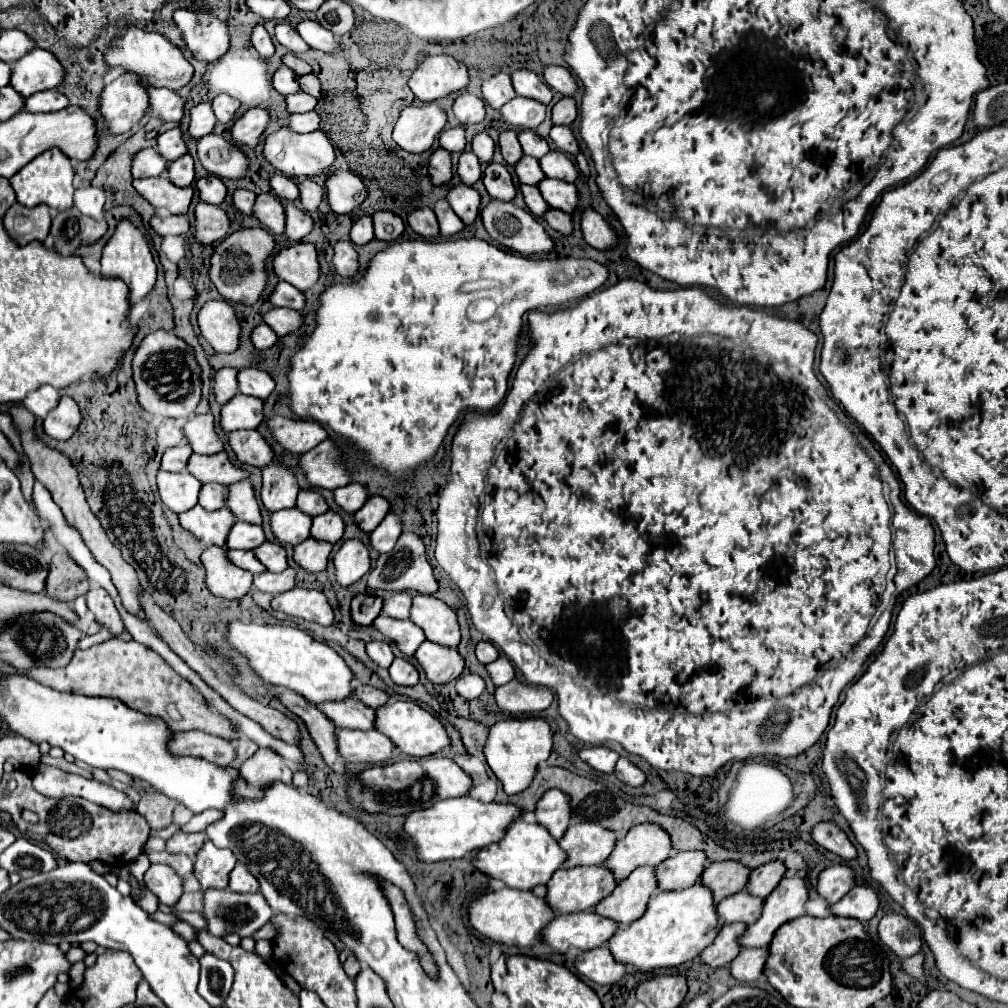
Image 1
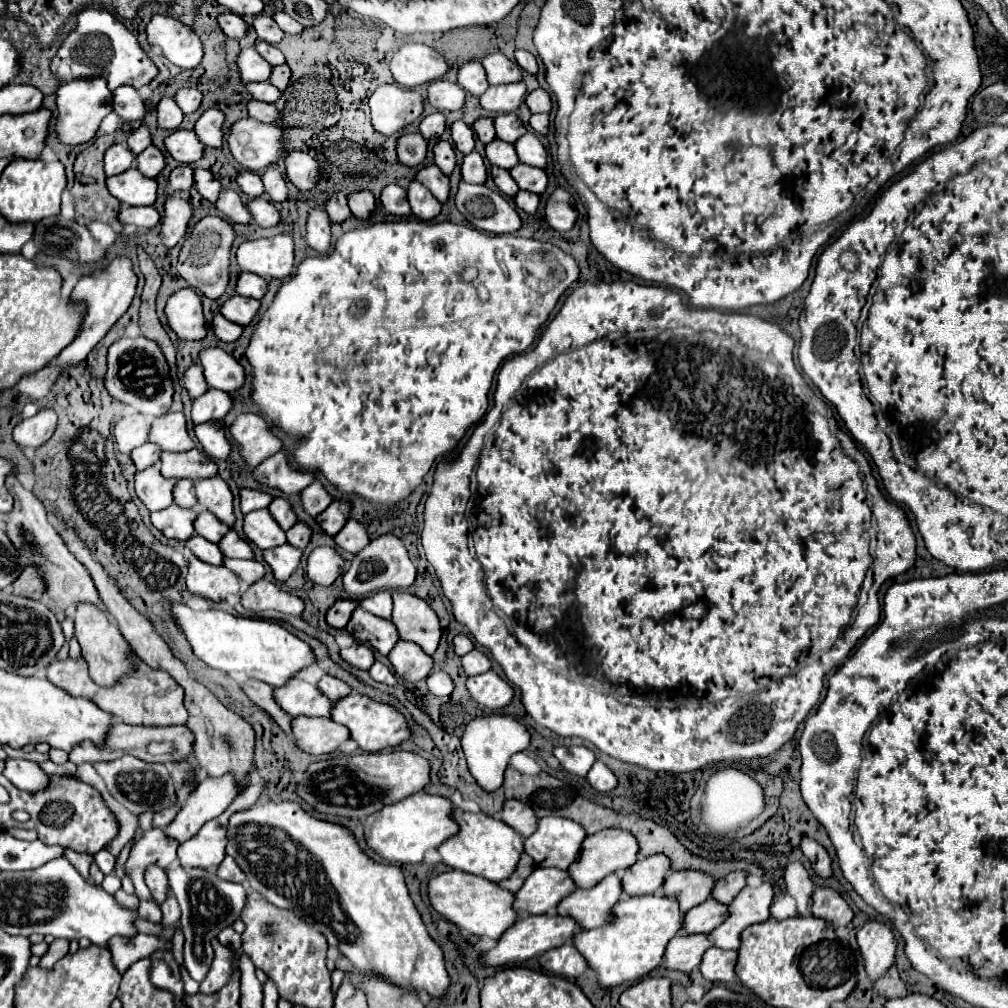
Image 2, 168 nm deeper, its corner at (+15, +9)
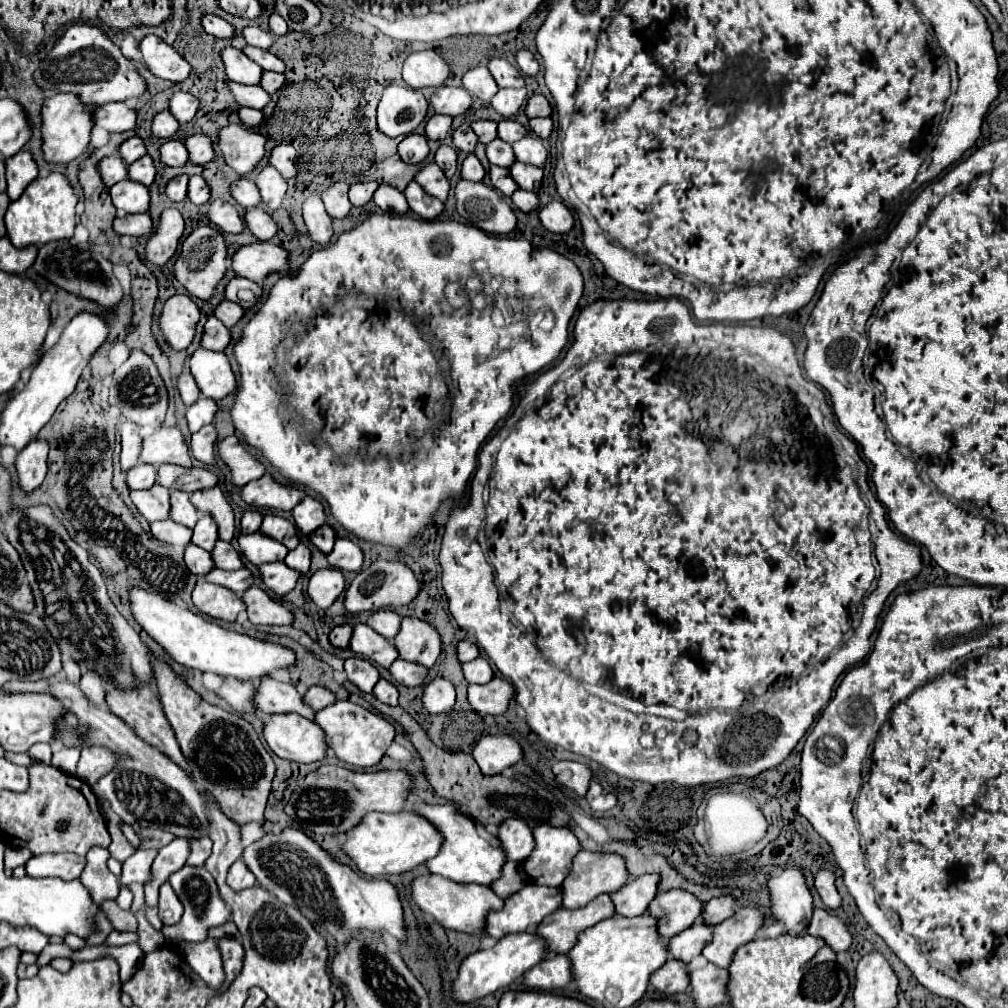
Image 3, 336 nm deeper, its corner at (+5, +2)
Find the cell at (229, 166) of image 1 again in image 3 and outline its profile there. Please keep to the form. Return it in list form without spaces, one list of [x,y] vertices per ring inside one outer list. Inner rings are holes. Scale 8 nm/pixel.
[[[168,140],[160,148],[160,158],[166,166],[186,166],[190,156],[186,154],[186,146],[182,140]]]

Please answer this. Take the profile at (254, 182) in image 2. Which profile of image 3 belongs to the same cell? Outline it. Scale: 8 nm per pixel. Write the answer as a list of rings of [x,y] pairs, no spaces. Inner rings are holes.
[[[240,178],[240,180],[232,182],[230,194],[244,208],[254,208],[254,206],[258,206],[262,202],[262,198],[258,194],[258,186],[254,186],[254,182],[248,180],[248,178]]]

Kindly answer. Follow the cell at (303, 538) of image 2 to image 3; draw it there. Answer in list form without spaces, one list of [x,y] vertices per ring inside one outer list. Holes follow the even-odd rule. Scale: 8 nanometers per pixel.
[[[298,544],[294,550],[290,550],[288,556],[286,556],[286,564],[290,568],[306,574],[308,568],[310,568],[310,550],[308,550],[308,546],[306,544]]]

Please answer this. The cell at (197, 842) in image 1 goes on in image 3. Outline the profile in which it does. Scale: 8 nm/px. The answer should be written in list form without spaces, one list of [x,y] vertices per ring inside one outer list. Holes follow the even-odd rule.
[[[136,850],[136,852],[124,862],[120,882],[122,882],[124,886],[128,886],[128,884],[132,884],[132,882],[140,882],[140,884],[150,882],[150,866],[152,866],[156,854],[158,854],[158,850]]]

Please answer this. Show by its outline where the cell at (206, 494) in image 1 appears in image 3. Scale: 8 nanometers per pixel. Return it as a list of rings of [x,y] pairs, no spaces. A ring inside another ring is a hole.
[[[172,490],[172,496],[170,496],[170,504],[172,504],[172,510],[170,510],[170,518],[182,526],[188,526],[188,528],[194,528],[194,524],[198,522],[200,514],[198,510],[194,510],[192,502],[190,502],[190,494],[188,492],[178,492],[178,490]]]

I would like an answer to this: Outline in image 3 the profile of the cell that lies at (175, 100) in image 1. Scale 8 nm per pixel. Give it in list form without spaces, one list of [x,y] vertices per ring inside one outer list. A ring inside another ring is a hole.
[[[110,102],[106,106],[98,106],[94,112],[94,124],[106,128],[108,132],[126,132],[136,128],[138,112],[124,102]]]

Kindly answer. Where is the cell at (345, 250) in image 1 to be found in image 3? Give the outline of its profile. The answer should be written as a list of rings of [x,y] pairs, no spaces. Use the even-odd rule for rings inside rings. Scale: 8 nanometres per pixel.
[[[314,194],[304,202],[304,222],[310,238],[320,246],[328,246],[332,238],[332,218],[326,214],[320,196]]]

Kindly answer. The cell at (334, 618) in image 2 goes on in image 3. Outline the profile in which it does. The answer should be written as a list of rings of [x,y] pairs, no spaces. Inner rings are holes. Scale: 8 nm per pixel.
[[[352,624],[334,626],[334,630],[330,632],[330,642],[332,642],[332,646],[346,648],[346,646],[348,646],[348,640],[350,640],[350,634],[352,634]]]

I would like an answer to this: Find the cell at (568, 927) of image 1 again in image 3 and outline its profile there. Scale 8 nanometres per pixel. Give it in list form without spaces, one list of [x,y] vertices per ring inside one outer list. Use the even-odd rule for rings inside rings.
[[[536,932],[508,934],[506,938],[500,938],[492,948],[474,952],[462,962],[460,974],[454,980],[454,996],[460,1002],[472,1002],[476,998],[488,996],[488,994],[496,992],[496,990],[506,988],[508,984],[512,984],[526,970],[530,970],[530,966],[536,966],[546,956],[548,956],[546,940],[540,934],[536,934]]]

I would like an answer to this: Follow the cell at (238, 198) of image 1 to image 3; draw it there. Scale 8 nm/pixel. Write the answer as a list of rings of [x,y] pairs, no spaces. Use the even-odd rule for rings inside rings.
[[[190,176],[190,184],[188,184],[188,198],[194,204],[206,204],[210,200],[210,186],[202,176]]]

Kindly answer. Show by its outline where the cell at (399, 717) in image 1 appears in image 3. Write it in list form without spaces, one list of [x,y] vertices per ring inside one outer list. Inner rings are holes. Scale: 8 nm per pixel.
[[[344,700],[336,702],[334,706],[326,706],[326,708],[318,710],[316,722],[326,732],[326,742],[336,752],[336,756],[358,768],[376,766],[384,758],[386,750],[390,748],[390,744],[394,742],[394,736],[396,736],[396,730],[388,720],[384,720],[378,714],[372,714],[370,710],[366,710],[358,704],[344,702]]]

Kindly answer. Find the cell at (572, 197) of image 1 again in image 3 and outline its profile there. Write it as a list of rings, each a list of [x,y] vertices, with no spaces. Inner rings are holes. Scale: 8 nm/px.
[[[522,162],[512,164],[510,176],[516,180],[516,184],[522,190],[538,192],[540,186],[542,186],[542,168],[536,168],[536,166],[530,166],[530,164],[522,164]]]

